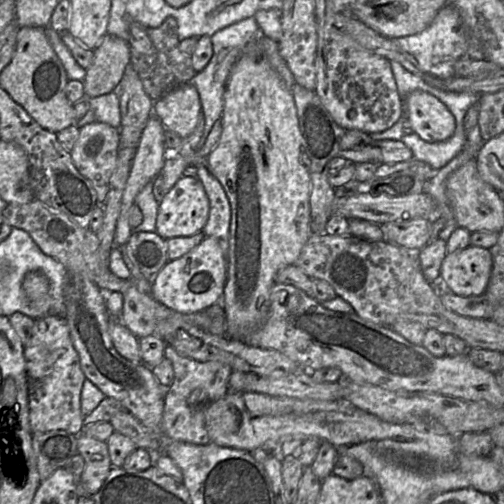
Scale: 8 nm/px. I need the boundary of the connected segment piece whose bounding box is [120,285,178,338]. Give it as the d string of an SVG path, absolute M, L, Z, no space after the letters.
M135 285L122 294L120 322L137 338L154 335L158 320L178 313L156 301L151 294L140 292Z

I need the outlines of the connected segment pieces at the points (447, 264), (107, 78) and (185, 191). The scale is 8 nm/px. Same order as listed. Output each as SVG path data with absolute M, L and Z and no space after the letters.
M470 245L447 253L437 286L458 296L482 295L489 284L492 266L492 254L487 248Z
M106 34L93 50L93 61L83 80L87 98L102 96L117 91L127 66L131 62L128 41Z
M182 176L158 205L155 232L165 240L192 236L203 230L209 209L201 181Z

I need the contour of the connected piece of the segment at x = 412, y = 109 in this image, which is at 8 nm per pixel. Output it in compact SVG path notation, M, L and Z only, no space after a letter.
M422 90L411 92L404 99L403 118L412 132L430 143L447 140L456 130L455 117L448 107Z

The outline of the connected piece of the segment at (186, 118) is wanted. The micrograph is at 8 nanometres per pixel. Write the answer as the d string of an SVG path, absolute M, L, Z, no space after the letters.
M191 83L174 88L153 104L153 114L164 128L176 133L181 139L194 131L201 112L198 91Z

